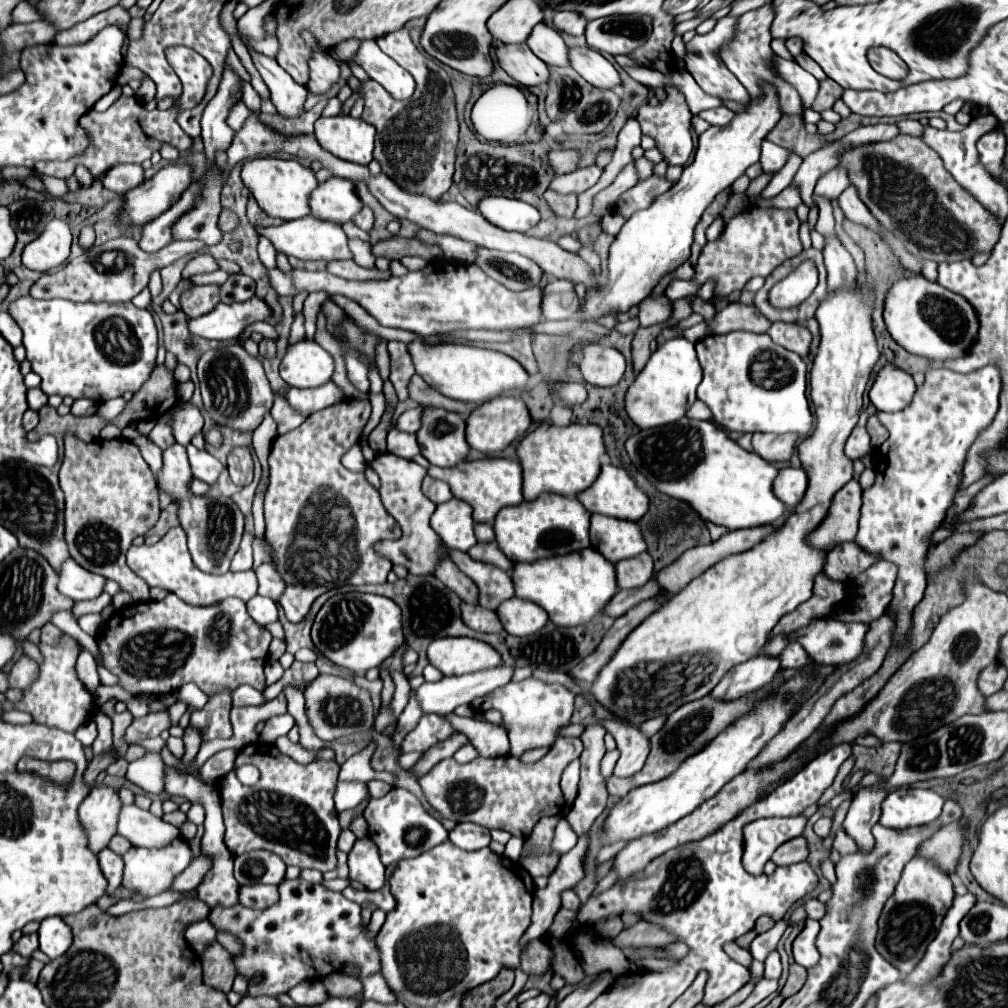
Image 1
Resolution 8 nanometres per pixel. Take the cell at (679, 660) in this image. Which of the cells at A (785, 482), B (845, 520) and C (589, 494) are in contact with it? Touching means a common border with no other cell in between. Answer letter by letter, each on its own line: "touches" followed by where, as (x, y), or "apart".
A: touches (806, 485)
B: touches (824, 518)
C: apart

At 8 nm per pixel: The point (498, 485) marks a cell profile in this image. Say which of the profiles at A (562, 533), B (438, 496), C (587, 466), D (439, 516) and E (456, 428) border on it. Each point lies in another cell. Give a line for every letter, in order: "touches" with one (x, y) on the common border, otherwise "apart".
A: touches (503, 507)
B: touches (443, 481)
C: touches (522, 479)
D: touches (466, 503)
E: touches (448, 466)

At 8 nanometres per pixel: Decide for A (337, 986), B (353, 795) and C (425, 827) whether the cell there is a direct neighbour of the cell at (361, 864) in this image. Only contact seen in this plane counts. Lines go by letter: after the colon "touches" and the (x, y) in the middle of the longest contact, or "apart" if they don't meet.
A: apart
B: apart
C: touches (378, 850)

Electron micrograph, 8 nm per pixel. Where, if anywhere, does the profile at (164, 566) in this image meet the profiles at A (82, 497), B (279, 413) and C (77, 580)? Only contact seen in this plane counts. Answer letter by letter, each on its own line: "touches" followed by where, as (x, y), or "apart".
A: touches (134, 571)
B: apart
C: apart

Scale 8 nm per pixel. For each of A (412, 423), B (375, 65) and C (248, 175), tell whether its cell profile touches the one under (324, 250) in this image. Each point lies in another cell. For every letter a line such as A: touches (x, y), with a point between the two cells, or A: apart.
A: apart
B: apart
C: touches (297, 217)

